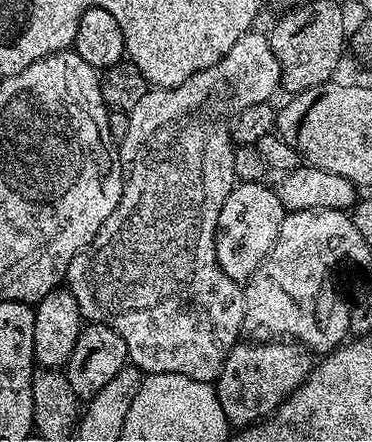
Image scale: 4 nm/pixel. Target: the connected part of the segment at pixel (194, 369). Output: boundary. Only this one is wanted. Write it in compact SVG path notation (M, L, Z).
M251 30L239 38L236 46L232 46L232 50L228 50L228 54L220 58L216 66L208 66L208 70L192 74L188 82L175 88L151 87L144 94L144 98L140 98L138 105L128 113L127 120L130 121L126 124L126 137L123 140L121 137L120 140L120 159L124 169L120 202L116 210L112 210L108 222L100 226L100 234L96 234L93 242L80 255L72 258L66 271L64 284L76 298L76 306L80 306L83 317L87 321L106 324L118 331L120 338L124 338L126 343L129 363L144 374L184 374L200 382L217 381L228 354L243 335L244 314L242 312L246 308L246 293L243 285L239 281L228 278L228 274L220 270L220 262L216 262L216 222L220 218L220 206L224 206L224 198L228 198L228 194L234 189L236 183L232 170L232 158L236 145L230 138L230 125L240 109L267 103L271 99L270 95L276 90L279 91L281 82L282 67L272 50L269 35L262 33L261 36L258 30Z

